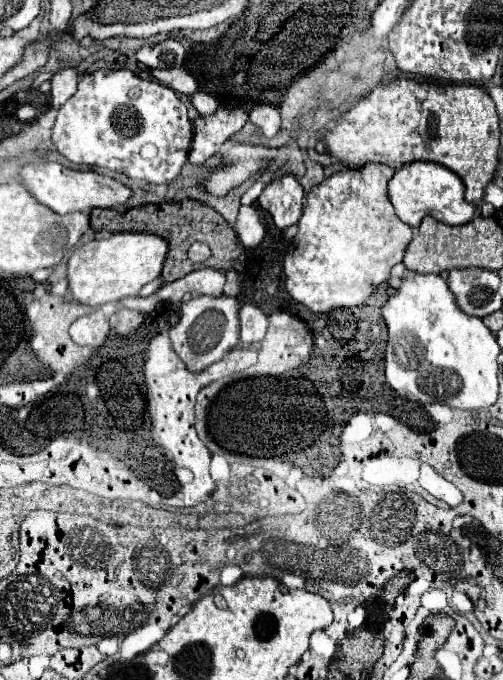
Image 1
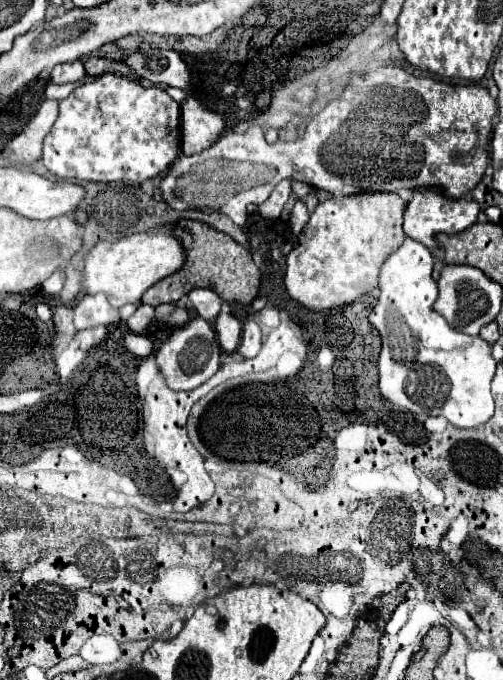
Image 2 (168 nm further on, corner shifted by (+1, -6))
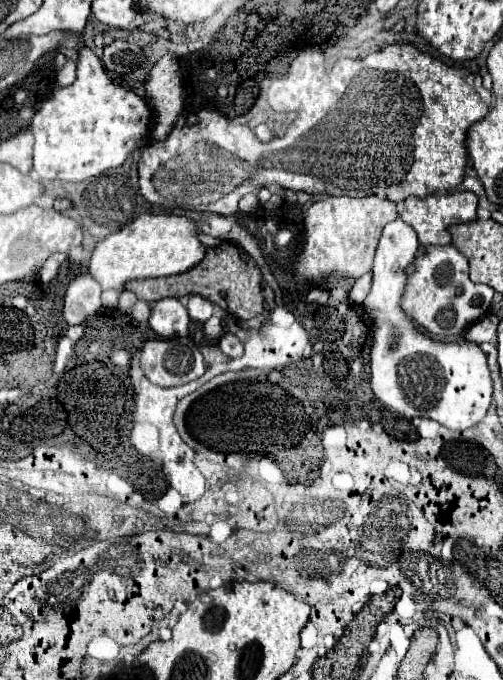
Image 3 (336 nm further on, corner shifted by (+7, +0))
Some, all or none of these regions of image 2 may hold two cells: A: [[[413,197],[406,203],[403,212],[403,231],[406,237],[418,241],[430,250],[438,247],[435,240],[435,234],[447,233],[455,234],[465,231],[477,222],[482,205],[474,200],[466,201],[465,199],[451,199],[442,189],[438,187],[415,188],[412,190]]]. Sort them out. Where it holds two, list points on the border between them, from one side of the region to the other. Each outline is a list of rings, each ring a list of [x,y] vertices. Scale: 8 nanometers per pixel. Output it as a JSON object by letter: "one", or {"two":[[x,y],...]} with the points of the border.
{"A":"one"}

